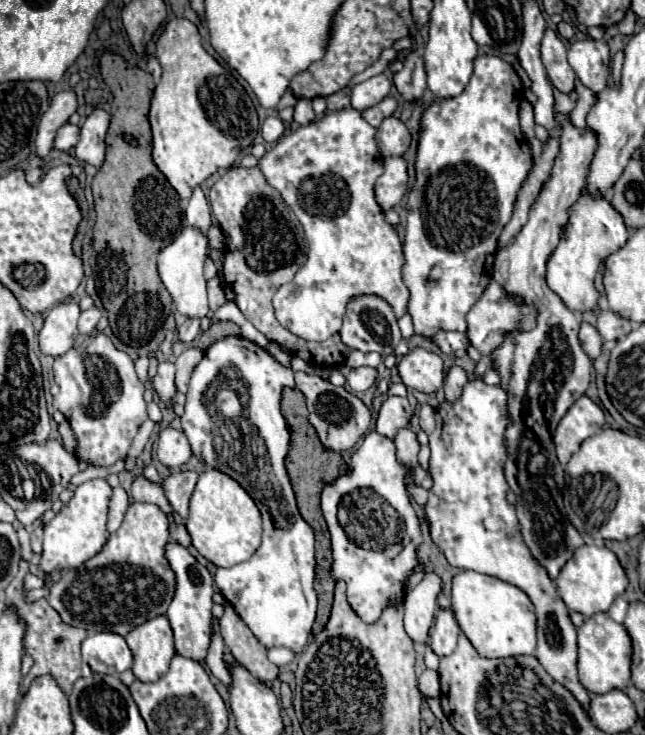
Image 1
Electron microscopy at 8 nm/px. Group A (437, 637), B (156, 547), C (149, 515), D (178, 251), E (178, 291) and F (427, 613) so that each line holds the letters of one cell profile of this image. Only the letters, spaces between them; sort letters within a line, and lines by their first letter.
A
B C
D E
F

